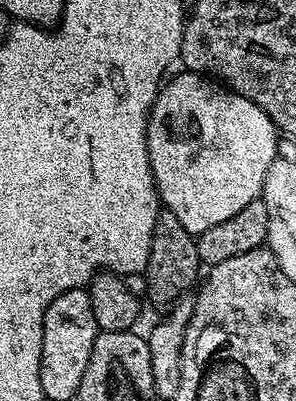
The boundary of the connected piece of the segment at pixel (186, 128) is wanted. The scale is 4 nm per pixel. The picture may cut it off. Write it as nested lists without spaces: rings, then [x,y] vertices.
[[[180,73],[173,79],[170,77],[157,91],[157,99],[149,110],[149,122],[145,125],[145,139],[160,205],[170,210],[189,234],[196,236],[207,232],[207,228],[215,228],[215,224],[223,224],[223,220],[231,220],[235,212],[262,197],[264,178],[279,157],[279,131],[263,108],[236,90],[222,88],[200,74]]]

